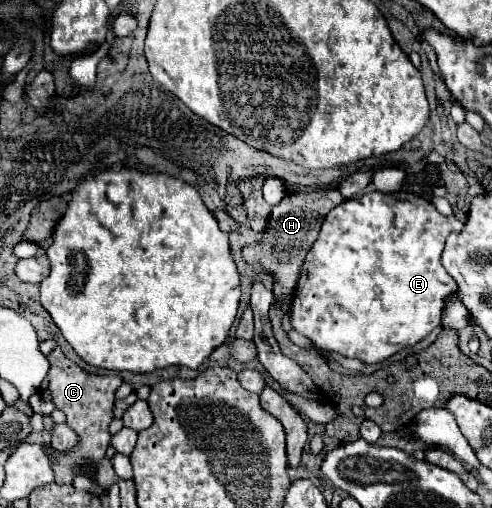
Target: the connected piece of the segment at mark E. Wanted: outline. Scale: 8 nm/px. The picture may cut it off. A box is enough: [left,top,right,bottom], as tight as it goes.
[291,192,465,364]

